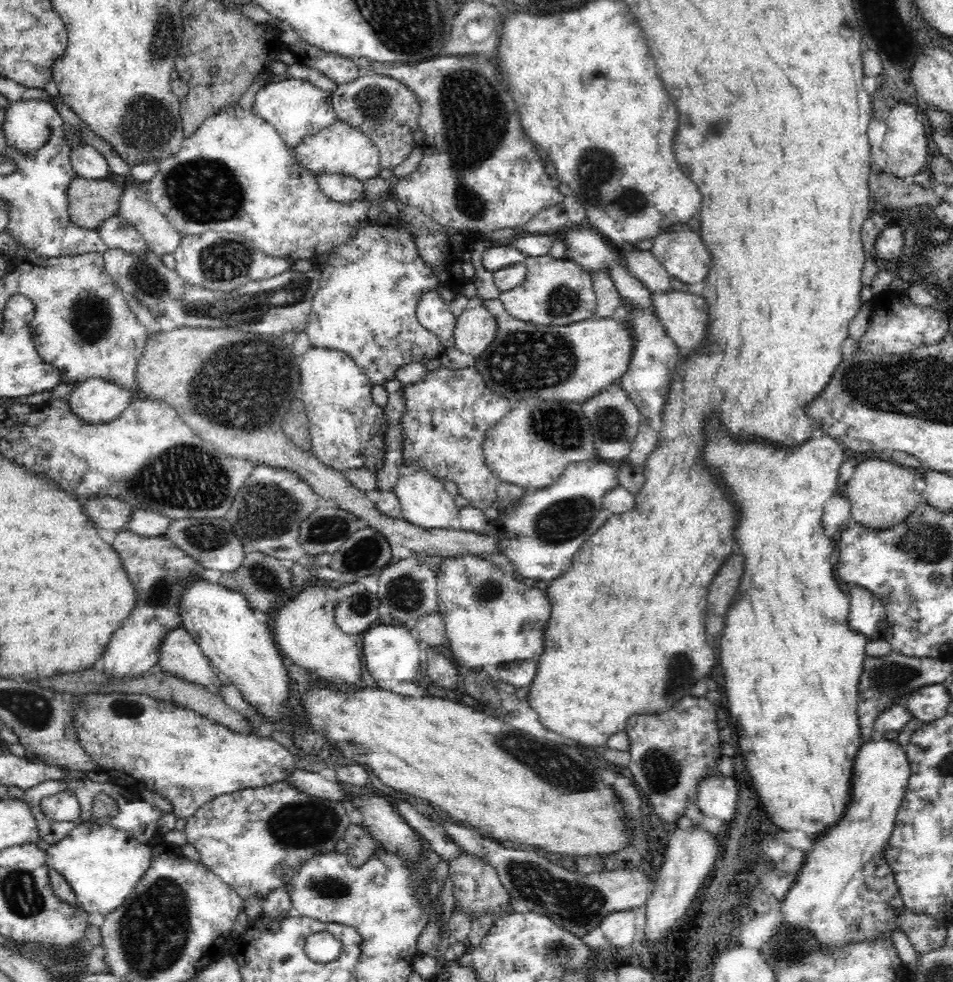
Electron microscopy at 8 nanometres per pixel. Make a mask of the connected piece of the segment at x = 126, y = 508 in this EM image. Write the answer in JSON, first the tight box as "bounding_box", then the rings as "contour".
{"bounding_box":[83,497,133,531],"contour":[[[98,497],[83,500],[85,510],[98,528],[126,531],[133,518],[133,508],[126,502],[112,497]]]}

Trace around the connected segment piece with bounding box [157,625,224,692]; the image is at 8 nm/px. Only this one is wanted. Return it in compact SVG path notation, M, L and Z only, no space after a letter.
M182 625L166 634L159 653L157 668L164 672L172 672L178 678L209 688L213 692L219 692L224 684L200 645Z

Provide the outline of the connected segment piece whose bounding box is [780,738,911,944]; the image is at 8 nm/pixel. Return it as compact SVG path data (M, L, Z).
M880 738L862 743L853 767L853 798L845 818L806 852L803 870L782 900L781 922L790 927L808 927L824 944L892 935L897 928L895 916L904 908L894 874L890 874L888 864L884 870L866 870L866 864L885 864L883 847L891 835L910 776L909 756L897 740Z

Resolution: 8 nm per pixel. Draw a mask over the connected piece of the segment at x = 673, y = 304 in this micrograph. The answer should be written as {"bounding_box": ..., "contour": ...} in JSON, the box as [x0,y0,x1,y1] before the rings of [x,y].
{"bounding_box":[651,290,708,353],"contour":[[[682,290],[654,291],[651,294],[651,305],[654,306],[655,315],[662,323],[667,337],[670,337],[680,351],[687,353],[697,351],[707,336],[708,303],[703,296],[696,296]]]}

